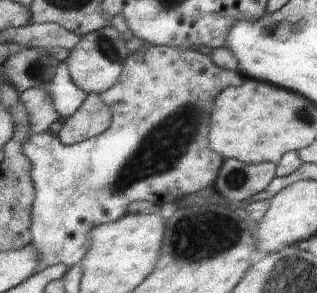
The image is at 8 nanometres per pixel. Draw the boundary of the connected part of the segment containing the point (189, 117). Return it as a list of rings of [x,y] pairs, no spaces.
[[[153,46],[147,50],[140,50],[134,54],[129,54],[122,67],[117,83],[101,94],[102,100],[110,107],[112,111],[111,125],[99,135],[88,138],[76,144],[65,145],[55,134],[50,131],[43,133],[29,133],[29,137],[22,147],[23,153],[30,161],[30,174],[34,183],[35,199],[32,205],[32,222],[30,225],[31,244],[38,247],[42,255],[44,267],[53,264],[65,264],[68,268],[80,263],[85,257],[87,250],[92,244],[91,238],[87,237],[94,227],[101,224],[108,224],[121,219],[128,213],[127,206],[133,201],[152,201],[157,204],[167,202],[179,203],[190,194],[195,194],[199,190],[211,188],[215,185],[217,175],[221,169],[224,159],[210,148],[208,140],[210,130],[210,117],[214,106],[214,99],[226,87],[239,87],[245,80],[245,77],[239,72],[226,70],[217,67],[213,60],[195,49],[182,50],[165,46]]]

